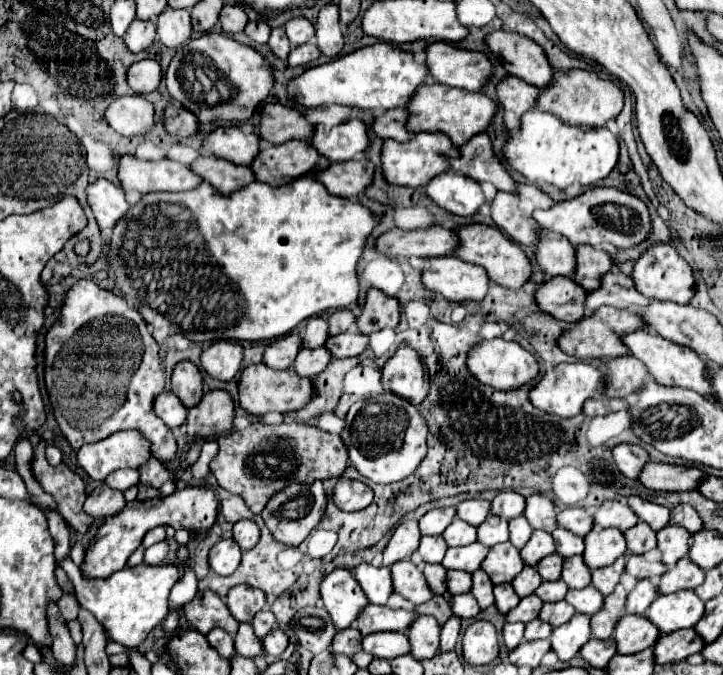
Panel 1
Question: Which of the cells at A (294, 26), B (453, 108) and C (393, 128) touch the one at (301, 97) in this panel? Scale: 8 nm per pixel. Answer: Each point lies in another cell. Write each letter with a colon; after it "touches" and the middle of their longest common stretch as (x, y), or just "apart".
A: apart
B: touches (413, 92)
C: touches (395, 107)

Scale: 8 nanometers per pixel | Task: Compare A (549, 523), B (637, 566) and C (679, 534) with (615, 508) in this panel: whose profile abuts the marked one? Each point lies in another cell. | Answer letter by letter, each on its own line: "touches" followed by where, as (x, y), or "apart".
A: apart
B: apart
C: apart

